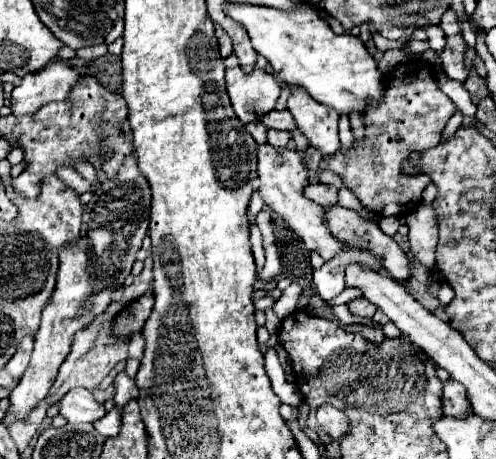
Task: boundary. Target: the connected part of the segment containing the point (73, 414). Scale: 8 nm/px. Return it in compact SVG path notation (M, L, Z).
M86 388L68 390L56 404L60 408L60 416L64 416L68 424L94 422L106 414L104 406L98 404L92 392Z

